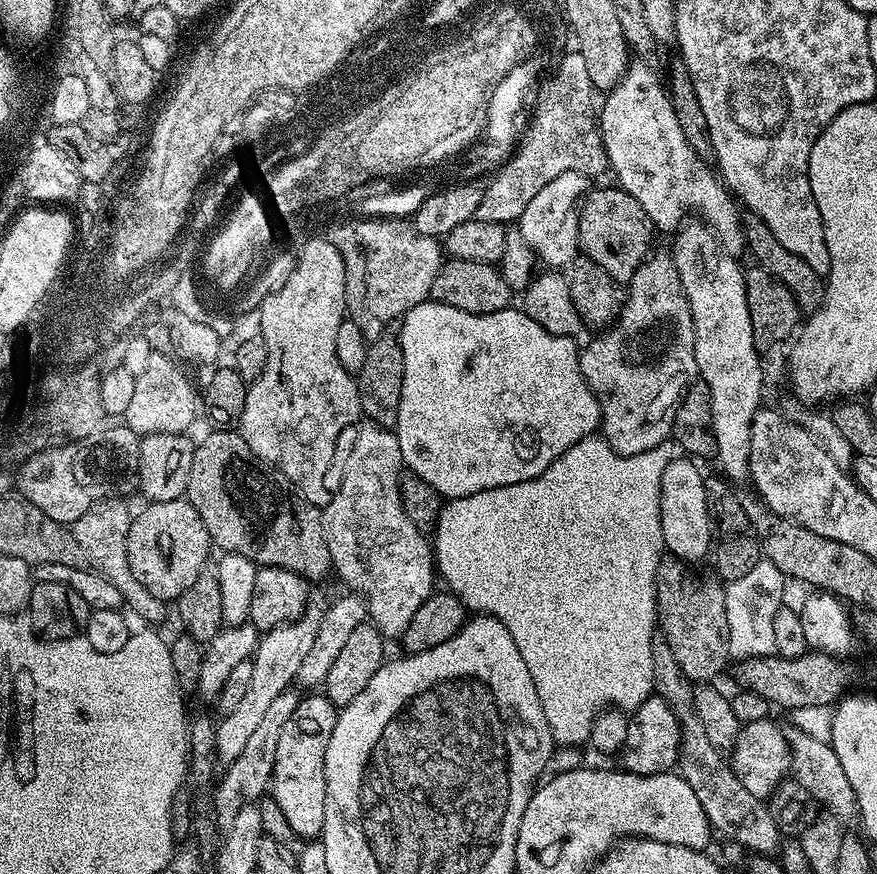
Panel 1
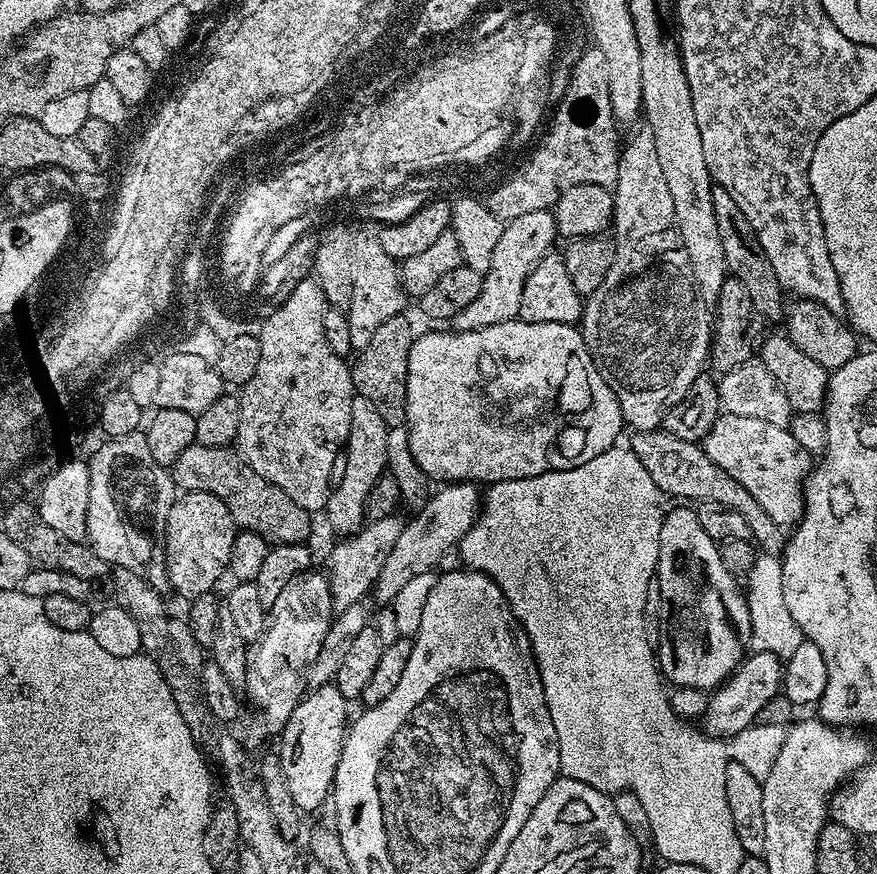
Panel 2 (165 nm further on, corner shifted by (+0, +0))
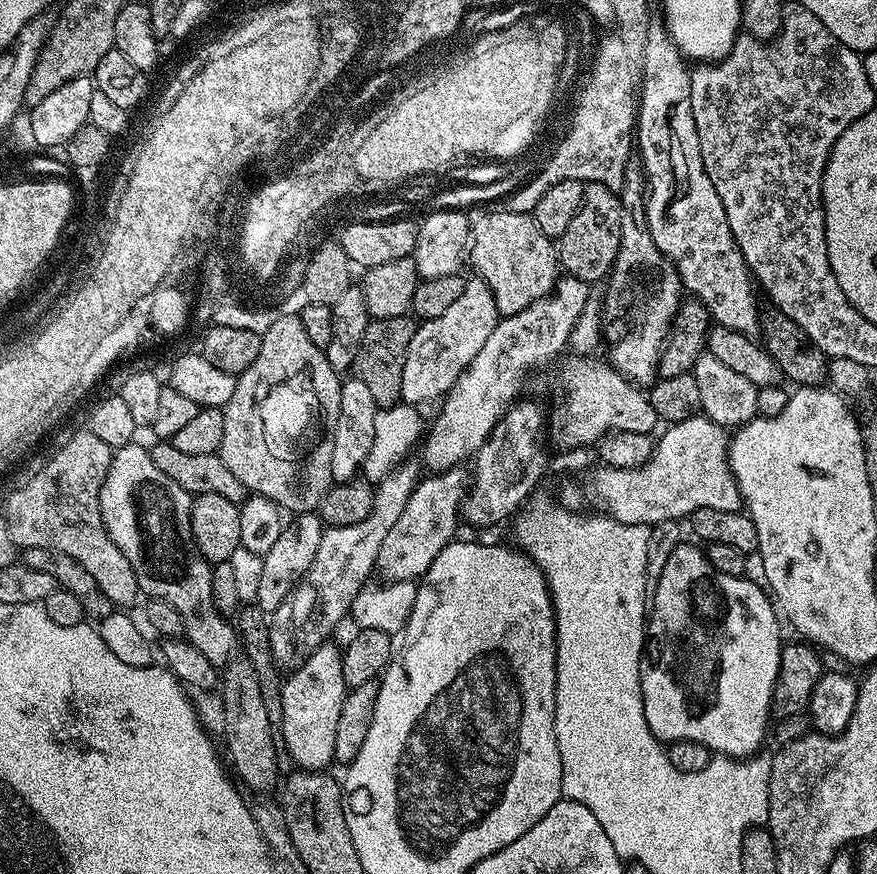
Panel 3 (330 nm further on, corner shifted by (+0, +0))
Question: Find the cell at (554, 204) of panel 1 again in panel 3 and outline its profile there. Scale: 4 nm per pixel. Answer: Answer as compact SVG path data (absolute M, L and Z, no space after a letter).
M479 278L469 279L462 290L462 298L457 298L438 318L430 318L417 327L402 366L401 401L423 406L427 400L439 401L447 396L474 354L482 350L486 338L494 334L494 326L501 319L488 285Z

